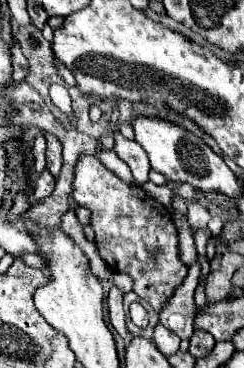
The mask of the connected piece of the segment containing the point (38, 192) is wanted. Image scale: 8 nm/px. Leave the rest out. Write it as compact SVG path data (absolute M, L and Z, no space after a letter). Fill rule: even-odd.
M45 170L45 172L39 174L37 180L35 180L35 186L33 186L33 198L39 202L39 200L43 200L45 196L49 196L49 194L53 192L53 188L55 188L55 178Z

